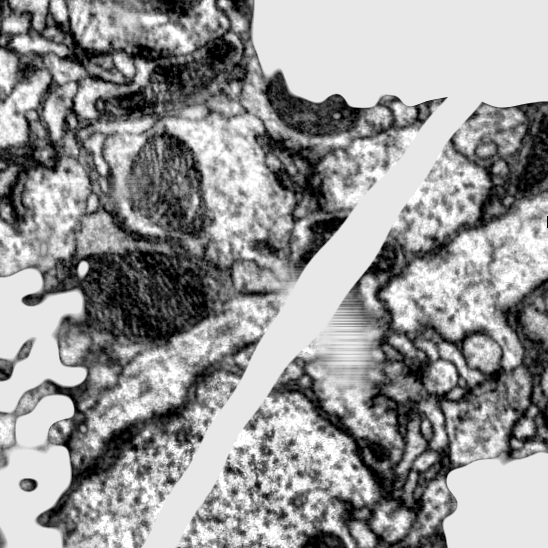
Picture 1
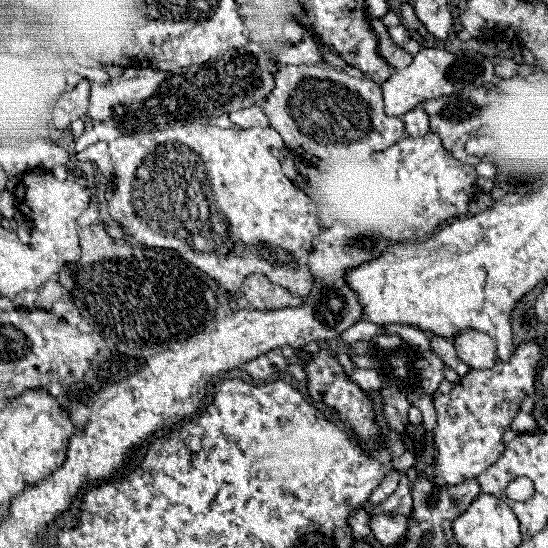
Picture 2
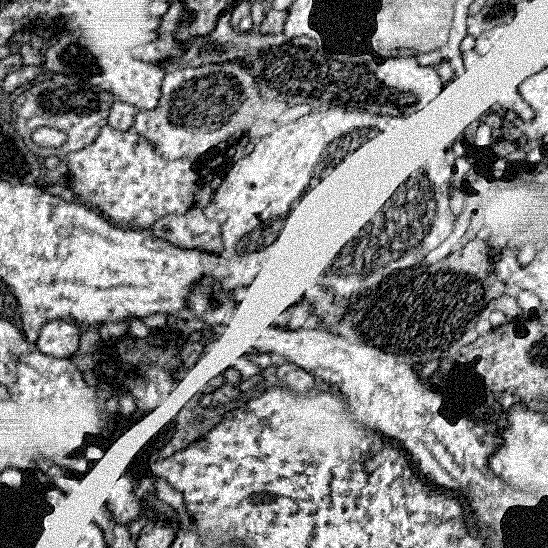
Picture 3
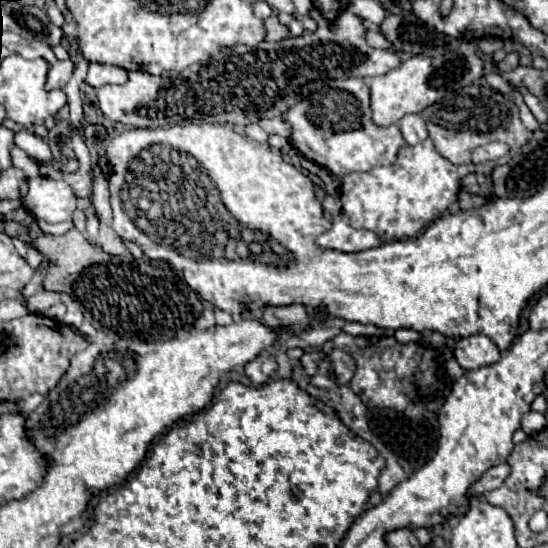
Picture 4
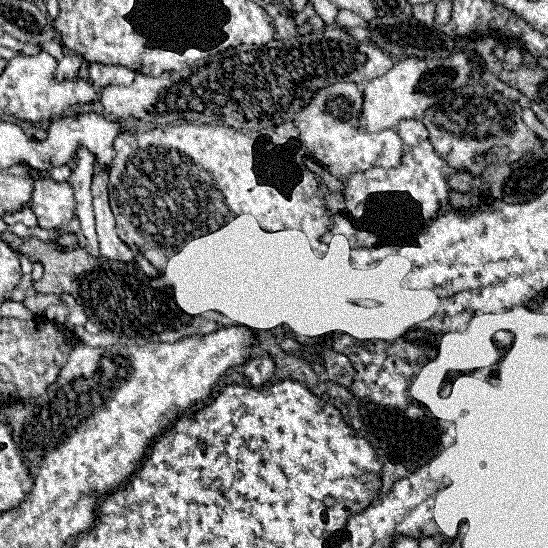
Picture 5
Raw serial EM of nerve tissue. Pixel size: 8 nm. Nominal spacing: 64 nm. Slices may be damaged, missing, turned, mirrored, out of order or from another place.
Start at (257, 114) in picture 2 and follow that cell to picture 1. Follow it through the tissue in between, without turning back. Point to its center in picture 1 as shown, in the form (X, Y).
(229, 107)

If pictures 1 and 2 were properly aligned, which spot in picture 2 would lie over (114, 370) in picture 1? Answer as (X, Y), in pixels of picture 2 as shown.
(125, 378)

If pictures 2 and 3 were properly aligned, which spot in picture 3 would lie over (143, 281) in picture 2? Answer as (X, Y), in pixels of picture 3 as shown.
(417, 294)

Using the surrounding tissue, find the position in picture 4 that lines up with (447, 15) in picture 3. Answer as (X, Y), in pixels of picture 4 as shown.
(86, 28)

